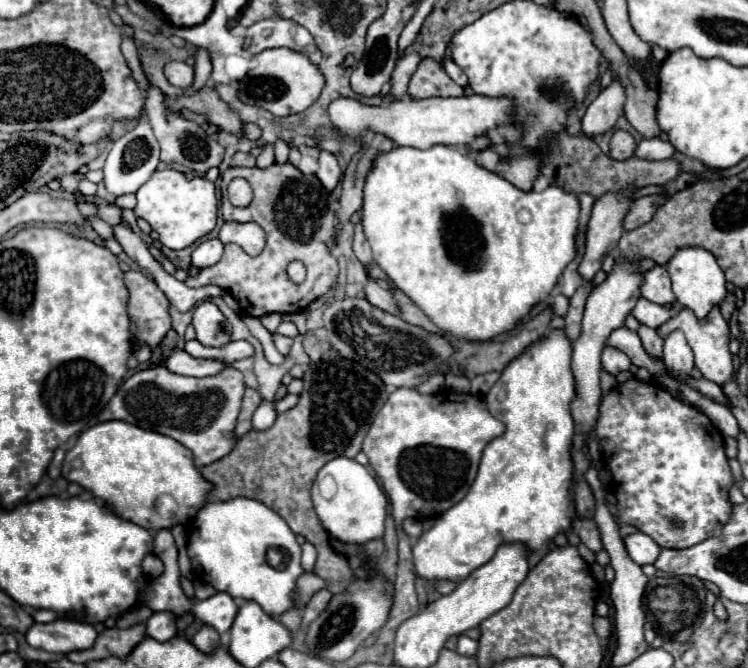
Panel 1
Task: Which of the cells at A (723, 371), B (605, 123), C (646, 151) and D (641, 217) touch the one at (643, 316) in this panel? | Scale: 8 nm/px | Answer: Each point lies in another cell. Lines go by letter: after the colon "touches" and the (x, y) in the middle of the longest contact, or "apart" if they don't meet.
A: touches (667, 320)
B: apart
C: apart
D: apart

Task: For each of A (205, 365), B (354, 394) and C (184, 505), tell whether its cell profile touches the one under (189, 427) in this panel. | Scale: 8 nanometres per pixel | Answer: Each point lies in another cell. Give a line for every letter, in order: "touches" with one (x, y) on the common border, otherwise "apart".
A: touches (193, 376)
B: touches (219, 458)
C: touches (156, 432)

